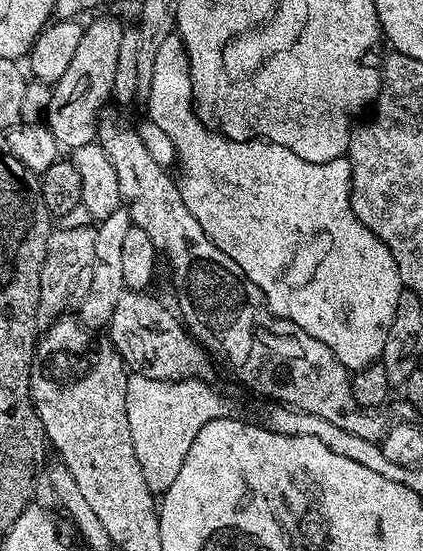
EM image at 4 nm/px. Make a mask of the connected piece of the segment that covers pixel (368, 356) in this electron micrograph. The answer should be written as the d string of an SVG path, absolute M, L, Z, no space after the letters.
M172 35L169 39L165 39L165 43L161 43L161 48L157 50L157 63L153 63L153 79L145 98L147 113L151 116L152 123L156 125L154 128L168 137L175 148L177 169L183 172L181 175L178 174L177 184L179 190L183 192L185 207L189 207L189 211L193 211L197 223L201 223L205 235L209 235L211 242L217 247L221 247L221 251L225 251L225 255L229 255L229 259L233 259L233 263L237 263L239 270L245 275L249 275L249 279L253 279L253 283L257 283L259 290L267 297L267 305L276 317L284 317L287 321L297 323L297 327L301 327L301 331L313 335L313 339L321 339L321 343L325 343L329 347L329 351L333 351L333 355L337 355L339 362L348 371L376 364L382 358L385 338L389 335L389 327L393 327L393 315L397 312L397 299L402 295L405 286L389 247L385 247L385 243L381 243L381 239L377 239L377 235L373 235L373 231L364 229L353 211L350 160L346 156L341 156L329 163L309 163L309 159L301 159L301 155L293 155L293 151L289 151L289 147L281 147L272 141L266 139L231 141L223 134L207 128L195 114L193 87L191 86L192 72L193 65L187 59L183 41L178 35Z

